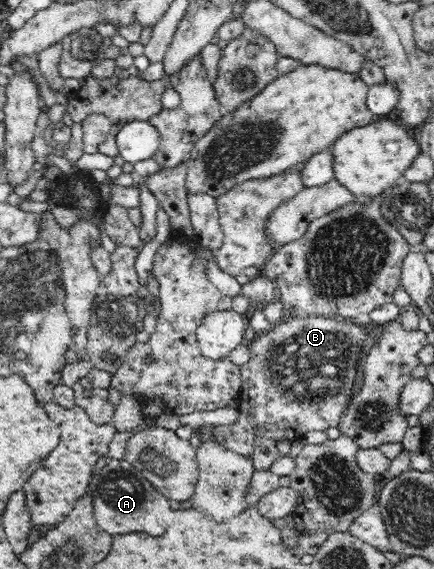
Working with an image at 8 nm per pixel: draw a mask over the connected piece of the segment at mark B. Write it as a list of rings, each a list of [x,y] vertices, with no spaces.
[[[294,313],[287,321],[272,326],[270,331],[251,335],[247,341],[249,361],[240,367],[242,391],[238,397],[238,421],[225,427],[213,427],[214,436],[218,440],[224,440],[228,448],[252,457],[252,445],[257,437],[267,437],[274,441],[288,439],[297,443],[308,431],[326,431],[330,427],[336,427],[346,409],[346,402],[351,397],[356,379],[356,364],[360,359],[362,344],[369,333],[365,325],[366,322],[337,316]]]

